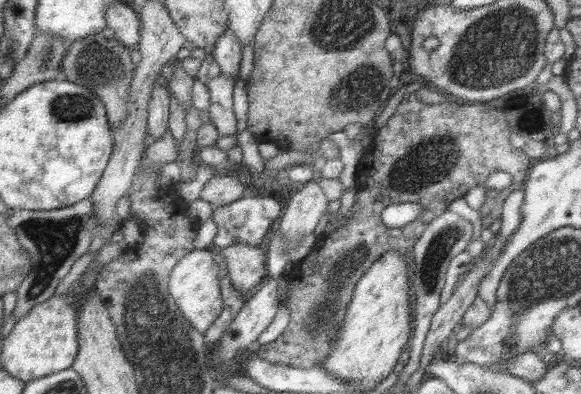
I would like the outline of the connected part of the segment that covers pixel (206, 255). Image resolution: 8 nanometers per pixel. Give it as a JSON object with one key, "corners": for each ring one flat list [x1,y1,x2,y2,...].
{"corners":[[203,249,195,250,183,258,174,268,170,278,171,294,176,298,183,314,191,321,191,324,194,324,195,328,204,335,224,307,219,278,221,272,218,256,211,253,211,249]]}

